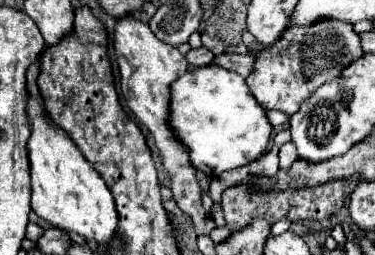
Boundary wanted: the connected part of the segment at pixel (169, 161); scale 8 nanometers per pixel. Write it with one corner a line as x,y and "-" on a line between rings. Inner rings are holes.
124,17
116,25
114,49
120,65
122,95
126,97
132,113
150,129
154,137
154,143
160,151
160,159
172,183
174,201
178,203
182,213
190,217
198,235
210,235
210,231
216,225
202,207
202,193
196,179
196,169
192,167
190,155
188,155
190,149
186,149
186,145
174,135
174,129
170,127
170,119
168,119
170,117
170,85
174,83
174,79
178,79
182,73
188,71
188,63
184,55
176,47
162,43
158,37
154,37
150,27
134,17

